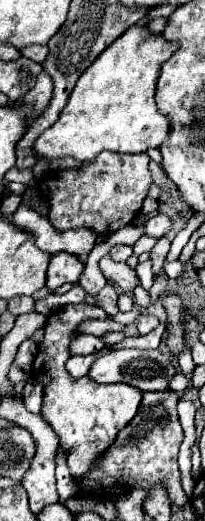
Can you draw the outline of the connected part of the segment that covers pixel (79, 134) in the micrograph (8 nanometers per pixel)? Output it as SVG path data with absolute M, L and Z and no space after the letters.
M133 25L125 35L117 37L111 47L85 69L59 119L35 141L33 151L37 163L33 175L47 175L51 161L63 157L85 163L93 161L101 151L143 153L149 147L159 147L167 137L169 119L155 107L155 83L161 63L165 63L175 49L177 47L161 35L149 35L143 25Z

